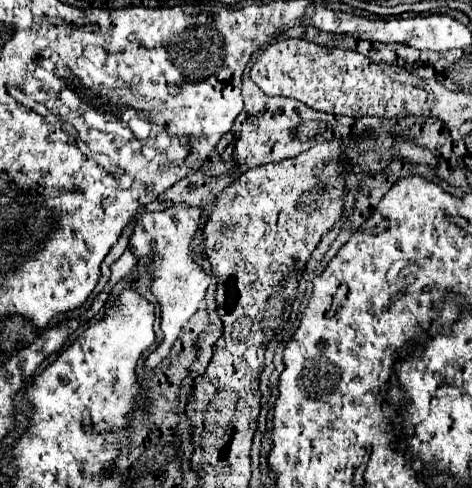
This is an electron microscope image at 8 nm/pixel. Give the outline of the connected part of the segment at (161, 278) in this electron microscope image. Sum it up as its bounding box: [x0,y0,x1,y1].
[106,204,210,370]

